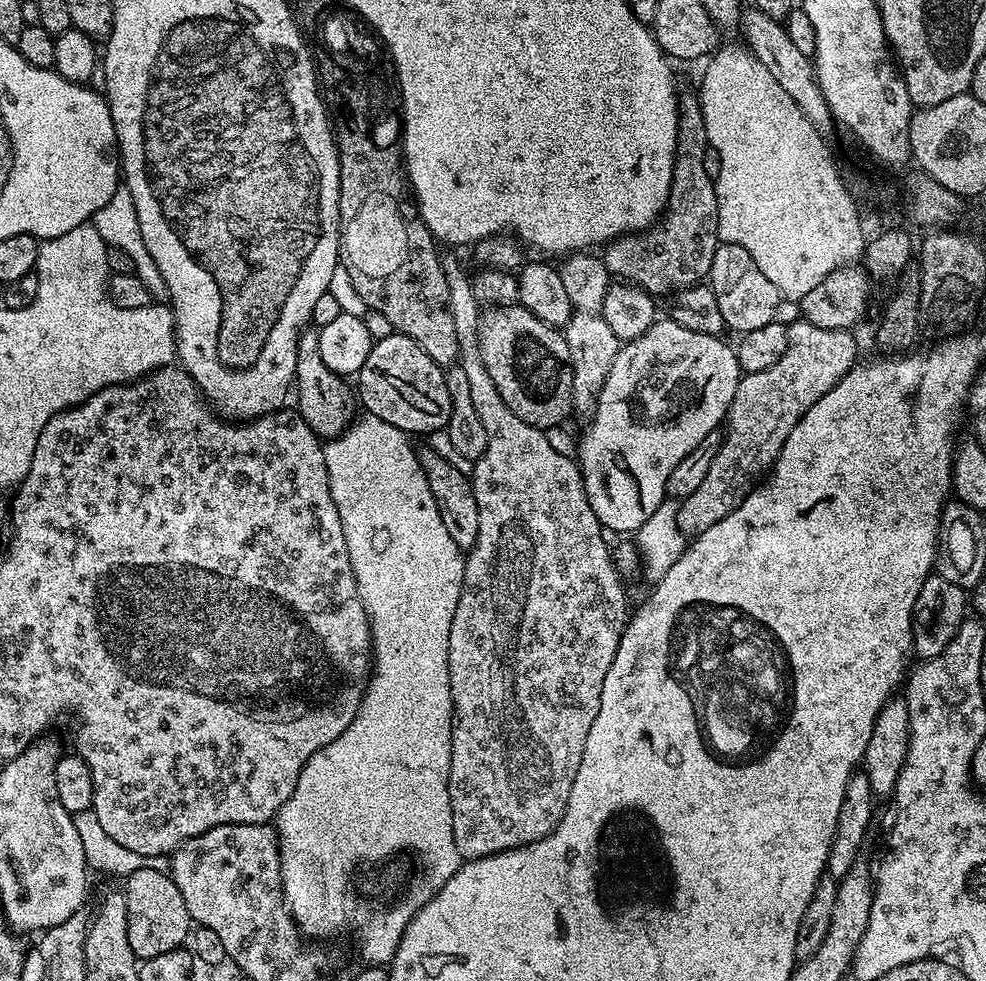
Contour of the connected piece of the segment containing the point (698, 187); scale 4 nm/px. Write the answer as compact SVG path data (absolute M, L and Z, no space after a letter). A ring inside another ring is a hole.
M684 96L680 110L678 126L678 142L676 143L676 166L672 175L672 186L668 195L668 207L662 219L651 228L639 234L625 234L611 241L603 249L602 259L608 267L609 277L619 278L624 282L637 284L642 290L649 292L654 298L667 297L680 292L683 288L693 288L707 277L714 259L714 252L722 243L718 234L718 194L713 176L706 174L704 155L709 148L708 135L702 110L697 97Z

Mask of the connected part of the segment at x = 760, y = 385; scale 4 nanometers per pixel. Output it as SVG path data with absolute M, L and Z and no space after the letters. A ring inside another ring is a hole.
M797 318L788 324L786 354L770 370L741 375L714 462L706 470L702 486L679 501L678 526L684 533L695 538L710 530L714 522L722 522L765 479L778 454L782 454L790 430L857 363L856 340L852 335L848 330L814 326L808 320Z

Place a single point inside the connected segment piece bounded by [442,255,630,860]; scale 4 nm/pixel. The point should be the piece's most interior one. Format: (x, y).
(542, 609)

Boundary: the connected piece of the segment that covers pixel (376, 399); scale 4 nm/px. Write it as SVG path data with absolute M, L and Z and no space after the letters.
M394 334L390 338L382 338L373 343L370 354L358 374L358 400L367 415L382 418L382 422L390 422L390 426L398 426L398 430L403 432L443 433L450 422L450 390L446 386L444 373L445 369L436 364L434 358L430 358L430 354L426 354L426 350L418 346L418 342Z

